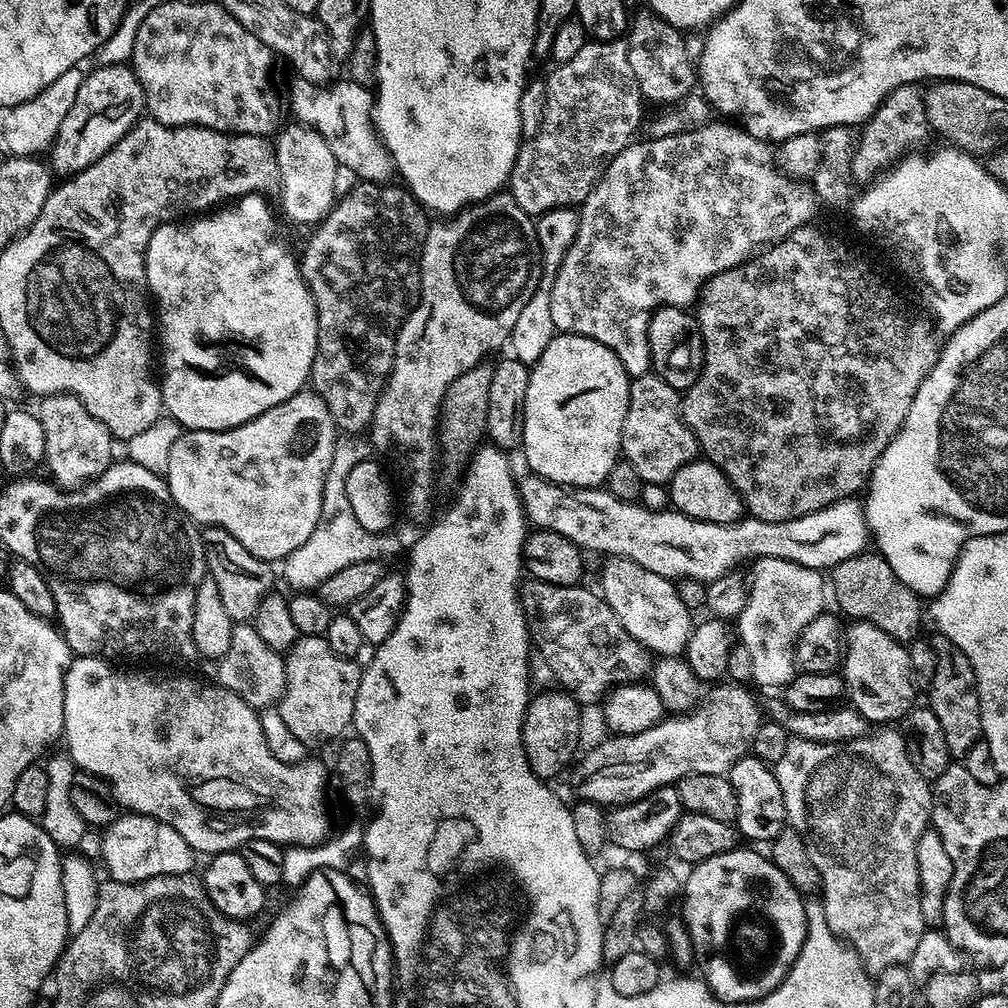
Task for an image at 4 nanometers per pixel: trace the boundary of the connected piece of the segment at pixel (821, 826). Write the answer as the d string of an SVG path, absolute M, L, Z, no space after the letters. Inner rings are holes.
M896 730L878 731L880 732L866 735L861 740L852 740L849 744L823 744L813 740L789 739L786 754L782 754L782 758L774 766L778 786L782 786L782 798L788 815L787 823L802 834L802 838L806 842L806 850L810 854L810 862L814 862L820 875L820 888L822 893L824 892L822 903L826 922L830 926L830 930L834 930L836 936L843 938L856 951L860 956L860 961L872 974L881 972L886 966L907 965L908 959L918 946L918 938L922 938L922 934L926 931L920 905L916 843L918 838L922 838L925 828L929 827L932 819L932 784L924 780L922 774L918 774L918 770L914 770L914 762L910 762L904 749L903 736Z

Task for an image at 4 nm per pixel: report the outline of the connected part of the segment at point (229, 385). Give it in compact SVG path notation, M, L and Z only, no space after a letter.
M260 194L241 196L211 214L204 214L187 222L163 224L161 228L154 230L148 243L144 255L144 273L148 275L148 290L158 309L158 348L159 351L160 348L164 351L164 380L162 376L159 381L160 395L164 397L163 411L178 421L181 429L222 432L226 428L237 428L239 424L245 424L255 416L261 416L266 410L286 402L309 383L312 375L312 363L316 357L316 304L312 301L312 291L308 289L308 283L304 281L297 253L295 256L288 249L287 242L280 237L276 216L264 200L267 199Z

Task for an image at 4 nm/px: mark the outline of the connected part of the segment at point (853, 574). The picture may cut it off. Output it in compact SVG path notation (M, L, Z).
M865 550L854 558L846 558L846 562L835 564L830 569L830 592L836 595L837 606L846 615L852 616L848 618L853 621L864 620L878 626L878 630L901 642L911 642L921 635L921 597L912 592L910 586L906 586L906 582L894 574L890 562L875 551Z

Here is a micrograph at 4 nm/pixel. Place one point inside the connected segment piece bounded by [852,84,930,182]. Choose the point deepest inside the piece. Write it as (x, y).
(900, 122)

